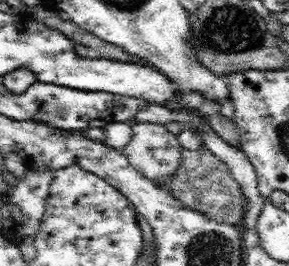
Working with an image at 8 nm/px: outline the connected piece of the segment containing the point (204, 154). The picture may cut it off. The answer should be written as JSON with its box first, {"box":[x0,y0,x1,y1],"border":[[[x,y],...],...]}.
{"box":[163,145,248,226],"border":[[[204,145],[198,150],[182,149],[181,165],[163,186],[187,209],[204,213],[219,223],[235,226],[243,223],[248,209],[245,195],[225,162]]]}

